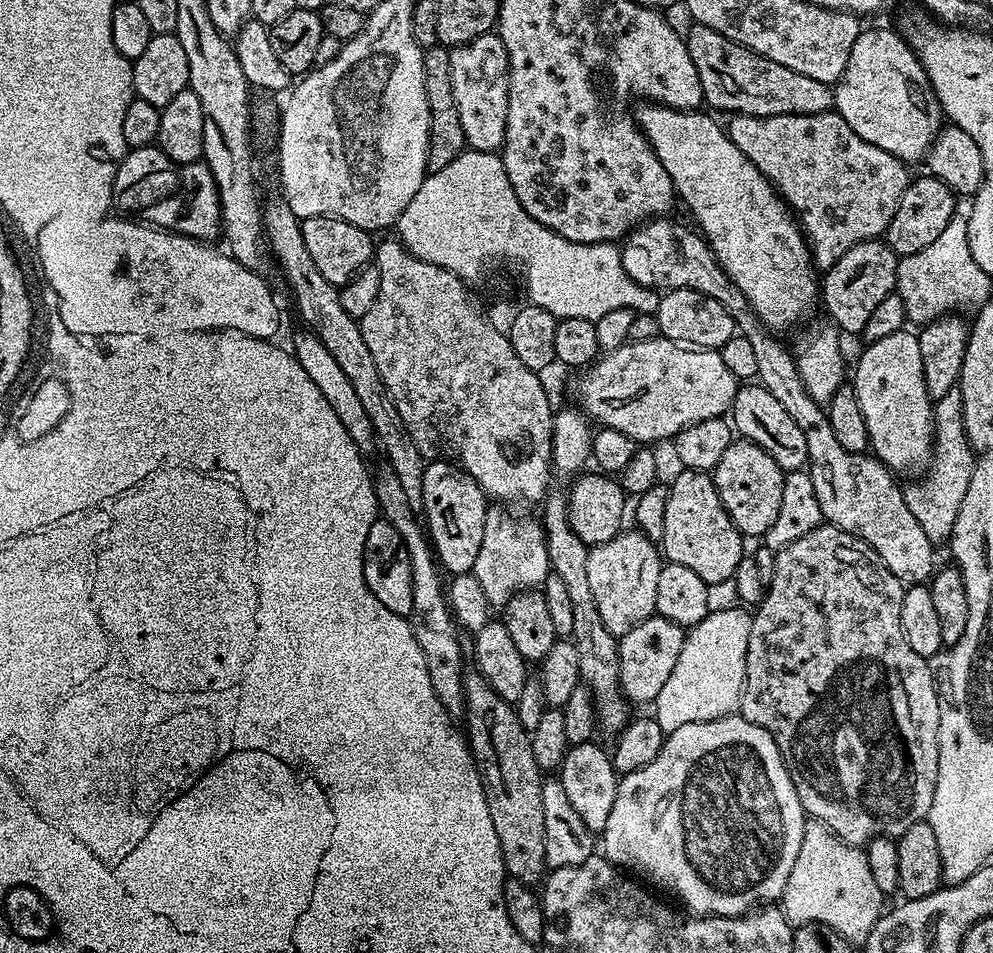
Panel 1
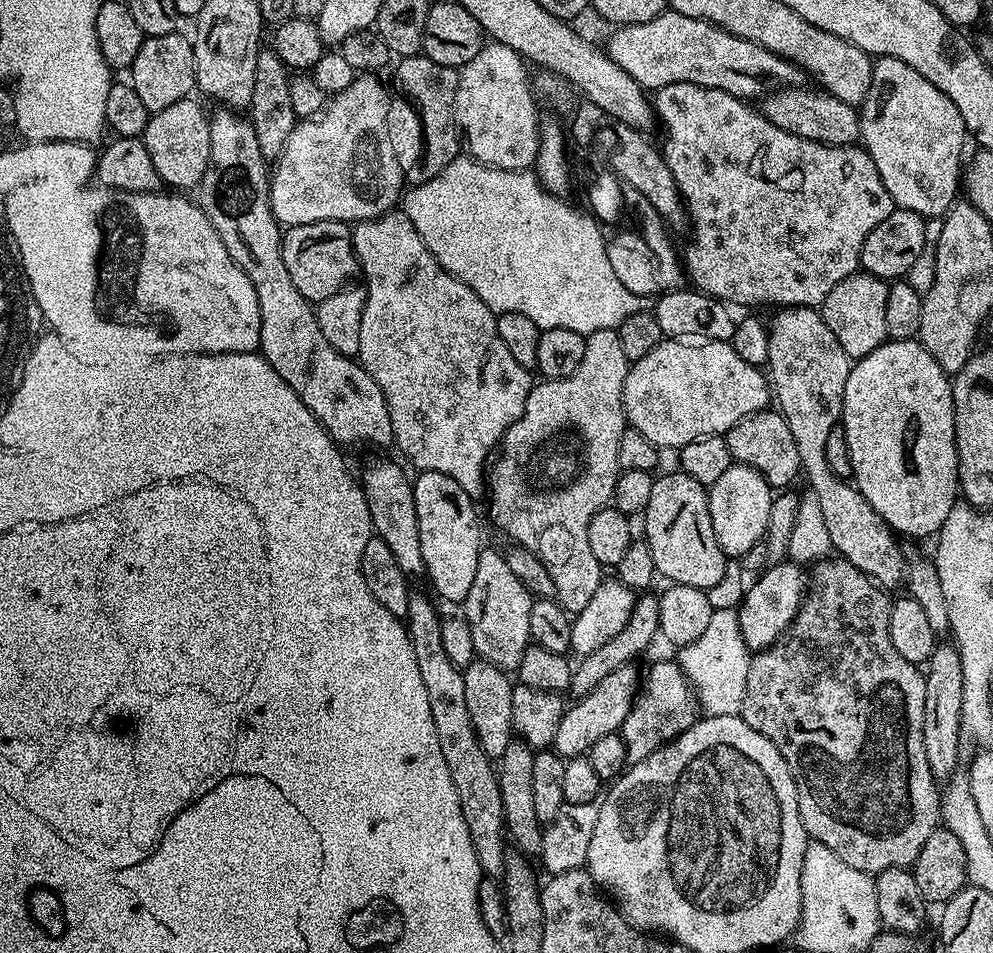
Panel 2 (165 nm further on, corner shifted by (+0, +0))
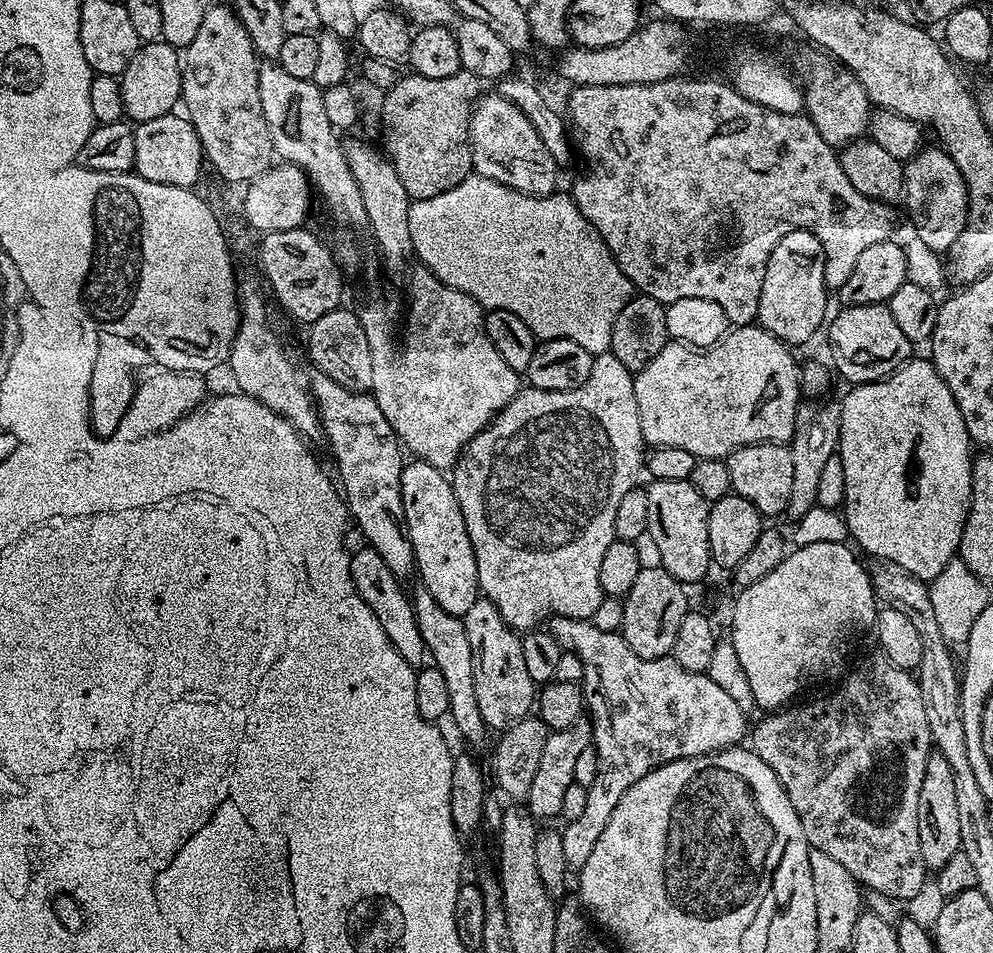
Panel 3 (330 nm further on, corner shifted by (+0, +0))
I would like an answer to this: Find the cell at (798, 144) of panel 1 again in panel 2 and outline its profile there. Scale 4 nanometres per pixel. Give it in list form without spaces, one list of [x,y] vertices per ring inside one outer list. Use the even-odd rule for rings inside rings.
[[[678,82],[671,84],[665,88],[655,89],[654,92],[654,116],[657,121],[664,123],[664,144],[662,143],[662,153],[666,166],[670,166],[670,174],[674,174],[674,182],[680,191],[680,197],[684,200],[684,206],[692,226],[692,240],[696,244],[689,246],[685,252],[682,252],[682,267],[686,273],[687,279],[692,280],[691,287],[698,292],[704,292],[707,296],[715,296],[717,300],[729,305],[741,304],[742,307],[748,308],[744,310],[752,310],[755,304],[776,304],[775,306],[787,306],[789,308],[814,308],[819,309],[822,302],[826,302],[826,294],[830,294],[830,290],[834,290],[834,286],[838,286],[838,282],[842,282],[842,278],[853,276],[860,268],[860,259],[862,258],[862,246],[866,246],[866,238],[870,234],[870,230],[874,230],[874,226],[878,226],[878,222],[886,222],[886,218],[890,218],[893,210],[892,199],[890,198],[890,190],[886,190],[886,186],[882,186],[882,178],[878,175],[878,166],[874,166],[874,162],[870,158],[870,154],[864,151],[860,146],[849,146],[846,148],[831,148],[828,144],[819,144],[813,140],[806,138],[798,138],[794,134],[790,134],[786,130],[778,130],[778,126],[774,126],[774,122],[770,122],[764,117],[763,111],[752,109],[751,103],[745,102],[739,96],[732,96],[728,92],[722,90],[714,90],[713,88],[703,88],[697,84],[690,82]]]

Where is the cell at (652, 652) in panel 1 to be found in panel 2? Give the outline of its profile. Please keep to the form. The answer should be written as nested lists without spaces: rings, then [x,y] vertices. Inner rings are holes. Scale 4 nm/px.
[[[629,662],[614,670],[614,674],[606,674],[590,694],[579,697],[576,704],[567,705],[562,722],[558,726],[558,734],[554,738],[552,748],[557,756],[571,758],[582,756],[598,742],[598,738],[606,738],[606,734],[619,732],[630,714],[632,704],[636,701],[636,693],[642,683],[641,673],[636,673],[635,663]]]

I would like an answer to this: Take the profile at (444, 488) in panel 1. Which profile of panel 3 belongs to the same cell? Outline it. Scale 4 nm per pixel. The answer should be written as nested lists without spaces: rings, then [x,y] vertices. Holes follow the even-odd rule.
[[[413,459],[405,463],[402,470],[400,497],[406,530],[416,559],[415,571],[418,576],[420,574],[419,583],[434,594],[434,602],[438,602],[446,614],[464,617],[481,591],[470,534],[466,534],[462,506],[458,506],[451,479],[441,469]]]

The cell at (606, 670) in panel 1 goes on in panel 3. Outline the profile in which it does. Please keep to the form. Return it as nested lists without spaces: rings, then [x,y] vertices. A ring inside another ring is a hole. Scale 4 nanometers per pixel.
[[[611,350],[601,352],[592,361],[590,378],[574,390],[542,390],[531,386],[521,387],[516,397],[494,417],[486,427],[460,452],[460,457],[450,469],[452,489],[462,506],[462,522],[466,522],[466,534],[470,534],[470,546],[474,550],[474,562],[478,570],[480,591],[502,614],[504,621],[517,630],[532,630],[539,622],[547,621],[550,616],[565,616],[579,620],[591,620],[606,597],[602,590],[602,558],[610,550],[614,534],[614,513],[618,502],[626,495],[626,490],[637,487],[636,480],[642,476],[646,464],[646,445],[642,434],[642,422],[638,418],[638,402],[634,394],[634,374]]]

